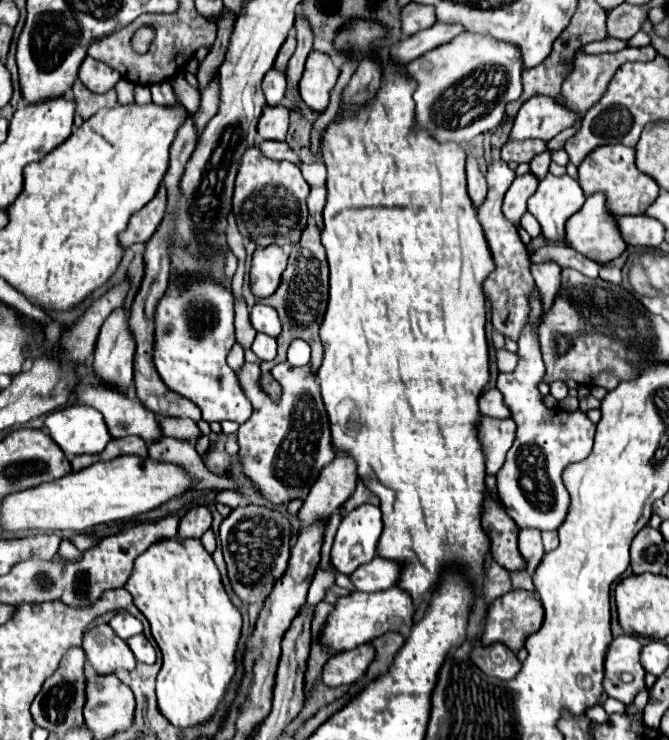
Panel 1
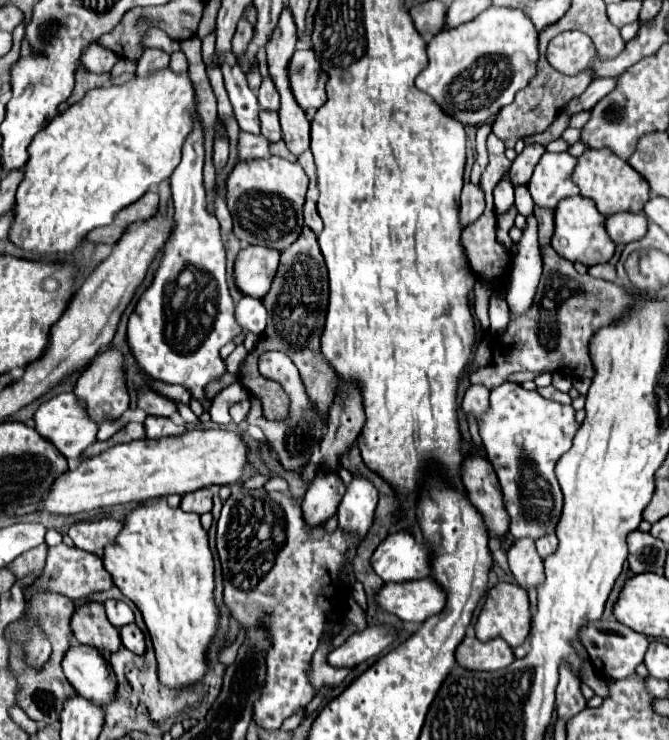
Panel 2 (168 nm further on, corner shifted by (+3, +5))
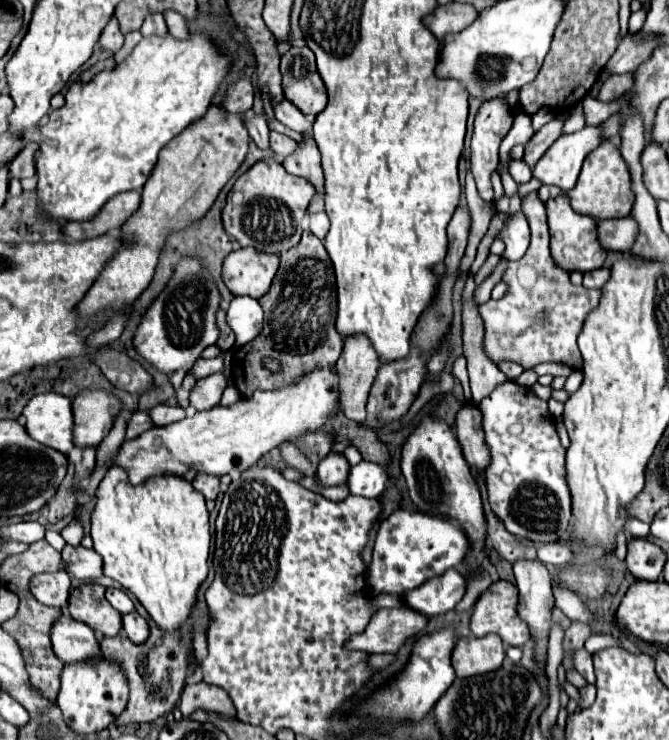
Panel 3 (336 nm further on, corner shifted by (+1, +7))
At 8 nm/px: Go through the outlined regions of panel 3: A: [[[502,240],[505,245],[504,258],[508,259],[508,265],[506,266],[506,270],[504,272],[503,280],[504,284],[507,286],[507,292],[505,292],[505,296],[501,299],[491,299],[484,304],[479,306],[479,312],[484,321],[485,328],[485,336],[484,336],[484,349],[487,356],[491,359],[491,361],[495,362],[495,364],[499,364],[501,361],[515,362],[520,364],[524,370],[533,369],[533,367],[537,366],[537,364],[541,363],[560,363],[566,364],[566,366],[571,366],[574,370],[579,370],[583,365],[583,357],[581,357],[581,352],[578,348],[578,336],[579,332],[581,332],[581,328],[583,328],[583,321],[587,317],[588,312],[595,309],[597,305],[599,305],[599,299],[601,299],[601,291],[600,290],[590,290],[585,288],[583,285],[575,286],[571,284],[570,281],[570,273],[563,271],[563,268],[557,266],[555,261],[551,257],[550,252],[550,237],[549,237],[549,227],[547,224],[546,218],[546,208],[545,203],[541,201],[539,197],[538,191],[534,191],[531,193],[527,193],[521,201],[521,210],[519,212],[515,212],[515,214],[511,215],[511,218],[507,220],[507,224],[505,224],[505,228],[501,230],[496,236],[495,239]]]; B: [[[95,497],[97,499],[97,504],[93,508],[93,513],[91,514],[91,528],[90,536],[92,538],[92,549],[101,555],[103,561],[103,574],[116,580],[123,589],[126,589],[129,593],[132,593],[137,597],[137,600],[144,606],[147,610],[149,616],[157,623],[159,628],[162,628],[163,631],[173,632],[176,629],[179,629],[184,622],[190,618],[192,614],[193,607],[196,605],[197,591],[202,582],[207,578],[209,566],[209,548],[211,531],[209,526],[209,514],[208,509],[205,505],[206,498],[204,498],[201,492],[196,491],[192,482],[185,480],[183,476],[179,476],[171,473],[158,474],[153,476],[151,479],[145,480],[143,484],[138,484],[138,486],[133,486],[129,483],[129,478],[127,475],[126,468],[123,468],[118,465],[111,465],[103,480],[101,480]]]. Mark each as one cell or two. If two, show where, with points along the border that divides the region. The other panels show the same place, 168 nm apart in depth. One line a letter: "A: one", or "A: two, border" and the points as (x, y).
A: two, border (519, 211), (527, 222), (529, 242), (520, 257), (509, 261)
B: one

